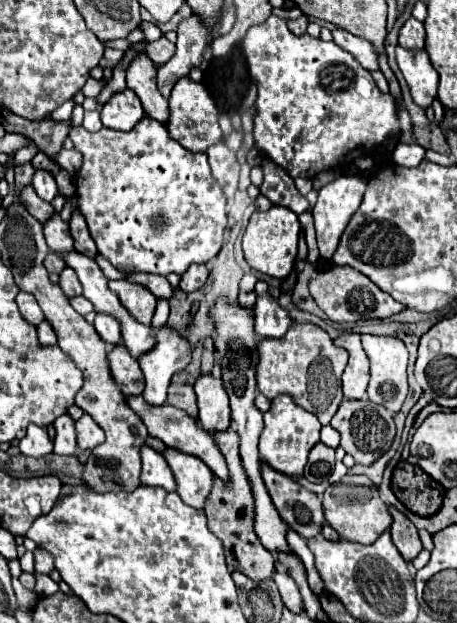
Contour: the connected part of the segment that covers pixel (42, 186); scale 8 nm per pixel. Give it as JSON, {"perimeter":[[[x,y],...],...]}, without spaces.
{"perimeter":[[[35,170],[33,188],[35,188],[35,192],[37,192],[43,200],[47,200],[47,202],[51,202],[51,200],[57,196],[57,182],[55,182],[53,174],[47,172],[47,170]]]}

